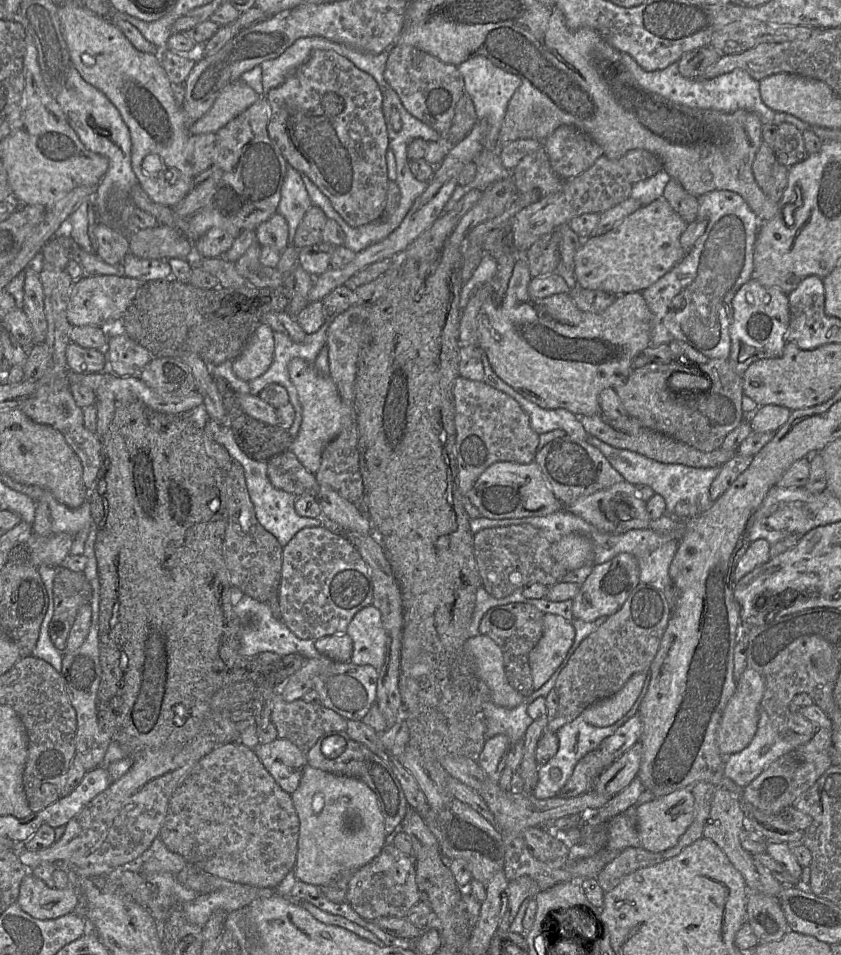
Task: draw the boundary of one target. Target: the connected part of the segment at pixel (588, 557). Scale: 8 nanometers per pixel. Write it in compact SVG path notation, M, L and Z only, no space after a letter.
M572 533L552 543L550 553L568 572L586 565L594 566L593 544L580 534Z

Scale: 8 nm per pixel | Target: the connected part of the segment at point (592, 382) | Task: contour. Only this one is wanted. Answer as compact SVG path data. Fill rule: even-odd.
M525 256L518 259L514 265L507 291L500 304L487 299L478 315L478 346L486 354L492 370L506 384L520 393L527 400L544 409L566 409L577 416L593 416L601 412L599 394L606 388L616 388L622 384L633 369L633 361L650 345L650 331L653 316L641 292L631 292L617 296L608 308L600 313L590 313L580 310L574 303L570 293L555 294L542 299L532 299L528 294L528 285L532 276L528 270Z

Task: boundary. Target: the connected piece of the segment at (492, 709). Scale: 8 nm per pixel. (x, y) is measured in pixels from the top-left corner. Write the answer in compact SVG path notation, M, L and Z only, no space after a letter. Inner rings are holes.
M525 697L524 702L515 708L501 707L494 704L493 702L483 702L481 704L481 708L482 716L486 720L485 738L489 739L493 736L502 734L508 737L511 746L518 742L524 741L526 731L534 721L527 713L528 698L529 697Z

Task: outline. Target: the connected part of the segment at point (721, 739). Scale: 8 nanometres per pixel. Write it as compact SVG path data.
M747 667L737 681L736 690L722 713L718 727L717 744L724 756L742 751L752 741L757 731L764 692L765 681L763 676L758 671Z

